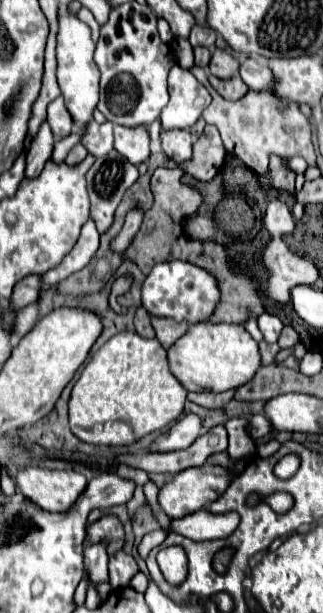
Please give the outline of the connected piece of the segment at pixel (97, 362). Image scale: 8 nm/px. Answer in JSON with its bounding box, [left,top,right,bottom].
[69,333,187,445]

